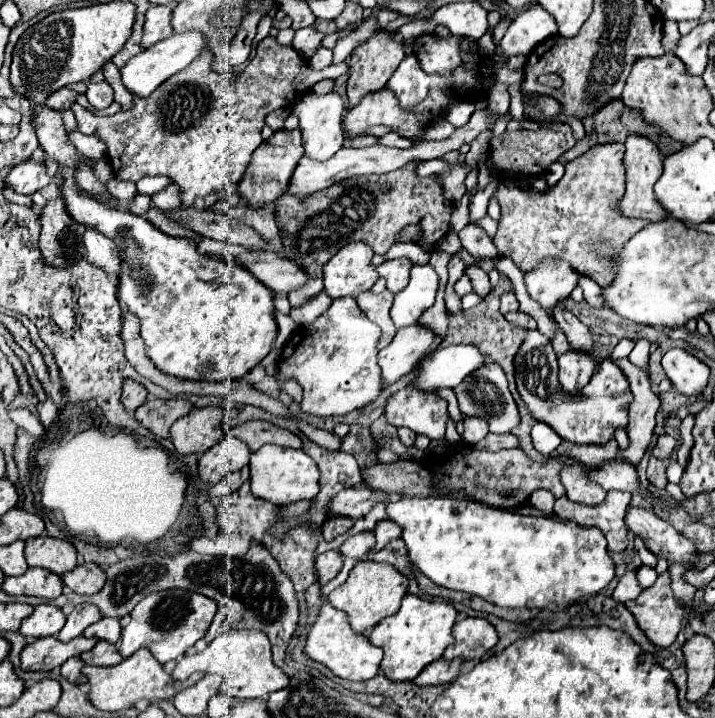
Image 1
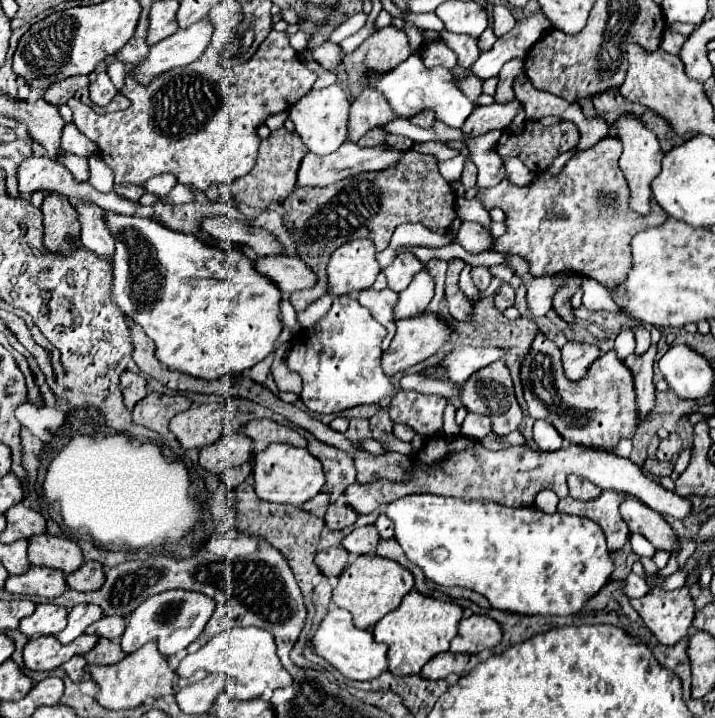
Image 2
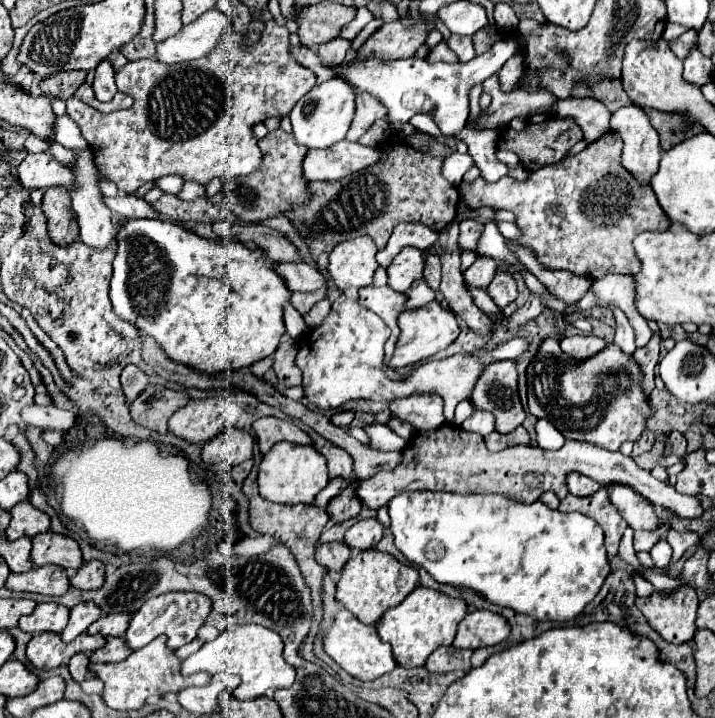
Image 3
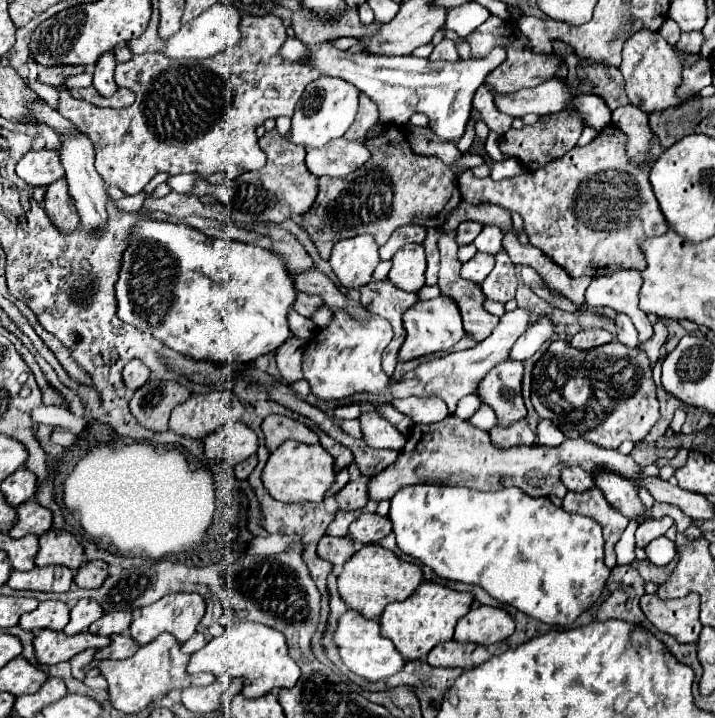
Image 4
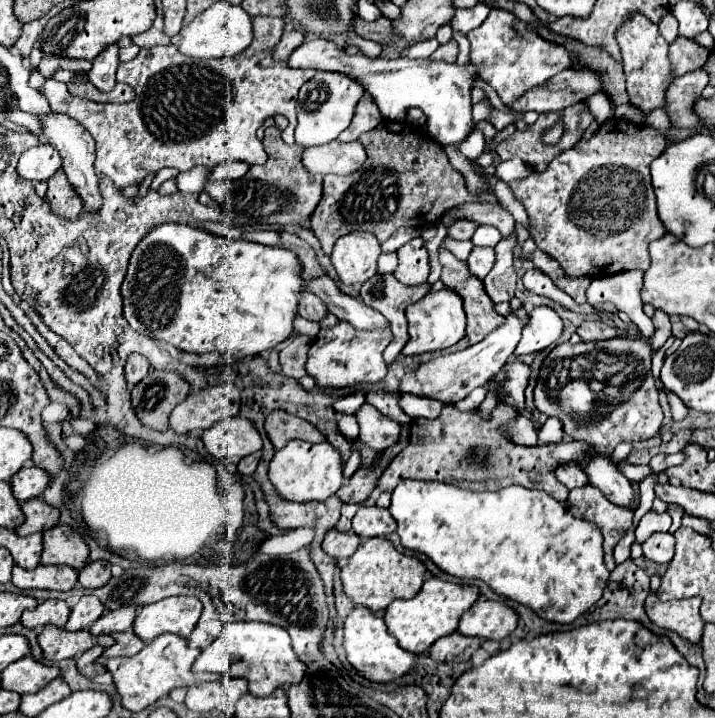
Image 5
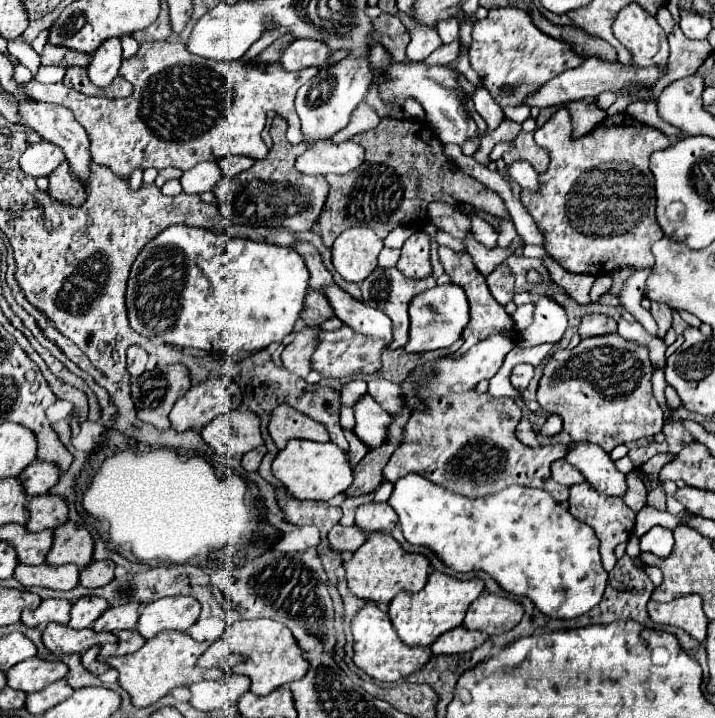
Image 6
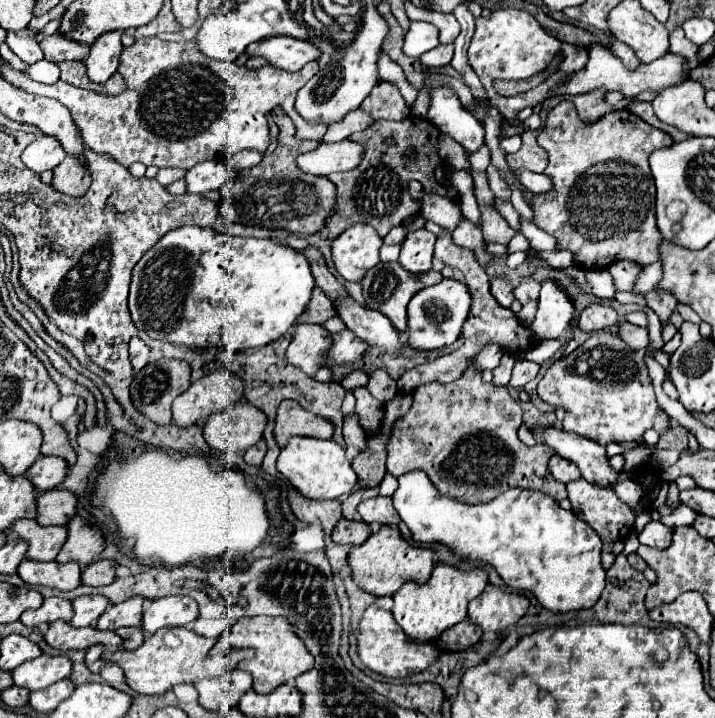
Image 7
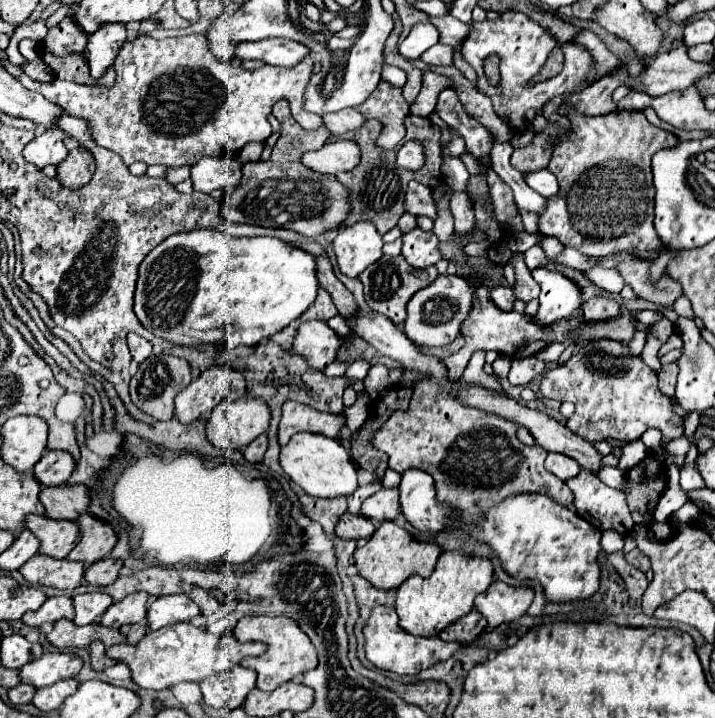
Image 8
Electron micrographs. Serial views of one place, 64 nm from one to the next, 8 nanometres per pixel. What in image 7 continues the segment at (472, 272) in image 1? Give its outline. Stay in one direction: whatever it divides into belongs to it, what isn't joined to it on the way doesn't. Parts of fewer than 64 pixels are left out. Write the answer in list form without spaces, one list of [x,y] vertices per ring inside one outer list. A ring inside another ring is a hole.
[[[466,216],[460,218],[460,222],[458,222],[452,238],[454,238],[454,242],[456,242],[458,246],[472,248],[474,254],[476,254],[476,260],[478,260],[480,264],[486,264],[486,262],[490,260],[490,254],[484,250],[484,240],[482,240],[480,228],[478,228],[474,222],[470,222]],[[516,232],[507,245],[508,254],[514,253],[516,251],[527,252],[529,249],[529,241],[520,232]]]

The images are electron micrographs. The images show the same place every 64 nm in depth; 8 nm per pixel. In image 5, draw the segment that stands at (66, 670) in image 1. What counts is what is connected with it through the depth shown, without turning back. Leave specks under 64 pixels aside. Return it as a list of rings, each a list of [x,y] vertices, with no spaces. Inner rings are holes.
[[[94,646],[94,648],[90,648],[90,650],[86,650],[84,654],[80,654],[78,658],[76,658],[76,664],[78,664],[78,668],[80,668],[80,672],[84,672],[84,674],[88,674],[90,672],[90,666],[98,660],[98,656],[104,652],[104,648],[102,646]]]

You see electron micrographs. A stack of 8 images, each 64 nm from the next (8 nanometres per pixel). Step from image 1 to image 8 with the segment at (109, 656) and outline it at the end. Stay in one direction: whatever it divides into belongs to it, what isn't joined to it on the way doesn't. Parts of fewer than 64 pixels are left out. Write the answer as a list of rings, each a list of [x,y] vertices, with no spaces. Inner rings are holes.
[[[138,622],[138,624],[132,624],[132,626],[128,626],[128,628],[122,626],[120,630],[126,634],[128,644],[138,644],[140,638],[148,632],[148,626],[146,626],[146,622]]]

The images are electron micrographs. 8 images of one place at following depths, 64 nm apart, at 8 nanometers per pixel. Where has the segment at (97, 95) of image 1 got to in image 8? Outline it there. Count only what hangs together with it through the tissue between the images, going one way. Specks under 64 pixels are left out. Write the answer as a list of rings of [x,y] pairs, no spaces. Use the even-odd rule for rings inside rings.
[[[106,22],[90,34],[86,56],[92,78],[100,78],[108,66],[112,66],[118,50],[126,42],[126,26],[118,22]]]

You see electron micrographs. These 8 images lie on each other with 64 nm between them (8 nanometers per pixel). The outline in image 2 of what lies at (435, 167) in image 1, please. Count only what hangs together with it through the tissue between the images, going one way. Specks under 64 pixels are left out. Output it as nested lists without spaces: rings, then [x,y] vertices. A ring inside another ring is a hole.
[[[458,154],[458,156],[450,158],[450,160],[442,160],[442,162],[438,162],[440,174],[442,174],[450,184],[454,184],[454,182],[460,180],[460,176],[462,176],[464,162],[466,162],[466,156],[462,156],[462,154]]]

